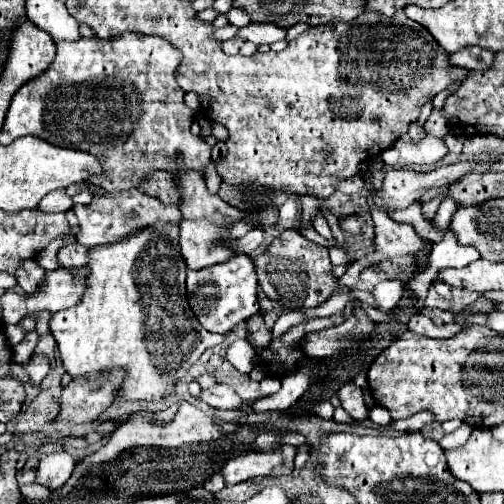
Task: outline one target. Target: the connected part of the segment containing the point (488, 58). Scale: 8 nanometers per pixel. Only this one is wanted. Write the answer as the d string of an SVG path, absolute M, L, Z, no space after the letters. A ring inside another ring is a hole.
M467 47L451 55L451 63L457 67L465 67L469 71L483 71L493 65L493 51L483 51L481 47Z

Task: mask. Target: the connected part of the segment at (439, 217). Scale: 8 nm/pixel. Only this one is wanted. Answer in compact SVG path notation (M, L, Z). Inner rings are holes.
M452 199L443 200L432 220L433 226L438 230L447 230L456 209L457 206Z

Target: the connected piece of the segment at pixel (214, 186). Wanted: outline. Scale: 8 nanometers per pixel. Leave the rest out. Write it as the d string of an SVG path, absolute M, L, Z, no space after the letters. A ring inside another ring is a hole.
M211 161L209 163L209 171L205 173L207 175L207 189L209 189L209 193L217 193L217 189L219 189L219 185L221 185L221 177L217 177L217 171L215 171L215 163Z

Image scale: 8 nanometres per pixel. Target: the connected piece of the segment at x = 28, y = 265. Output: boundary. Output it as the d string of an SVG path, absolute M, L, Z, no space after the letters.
M25 261L21 265L21 269L17 269L15 273L19 285L27 291L27 293L37 293L39 291L39 285L43 283L45 279L45 269L41 269L37 265L37 261Z

